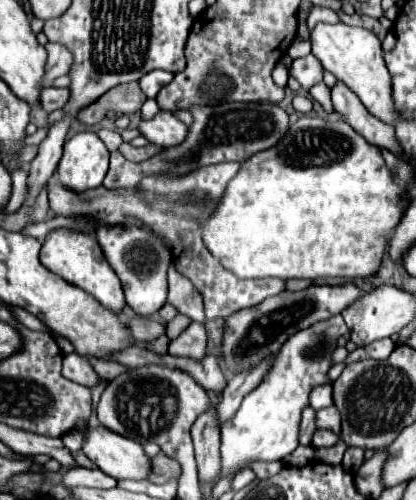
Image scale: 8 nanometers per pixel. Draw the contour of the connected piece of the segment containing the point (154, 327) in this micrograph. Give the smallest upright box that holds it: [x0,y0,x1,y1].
[127,318,165,340]

